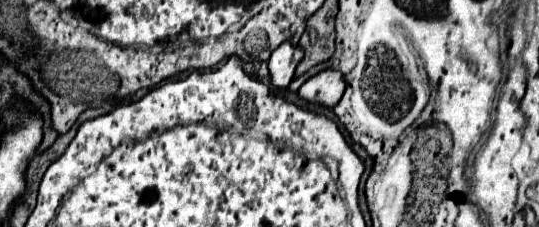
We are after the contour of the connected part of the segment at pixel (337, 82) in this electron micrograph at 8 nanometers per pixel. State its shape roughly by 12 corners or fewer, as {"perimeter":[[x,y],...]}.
{"perimeter":[[324,69],[300,87],[300,97],[334,107],[346,89],[344,75]]}

